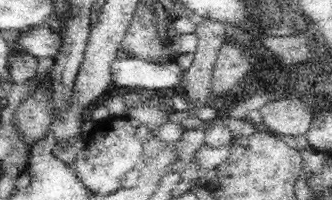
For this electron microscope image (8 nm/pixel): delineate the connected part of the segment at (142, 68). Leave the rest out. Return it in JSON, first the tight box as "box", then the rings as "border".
{"box":[110,57,185,89],"border":[[[134,57],[113,58],[110,61],[110,82],[127,89],[165,89],[179,85],[185,72],[177,63],[157,65]]]}

